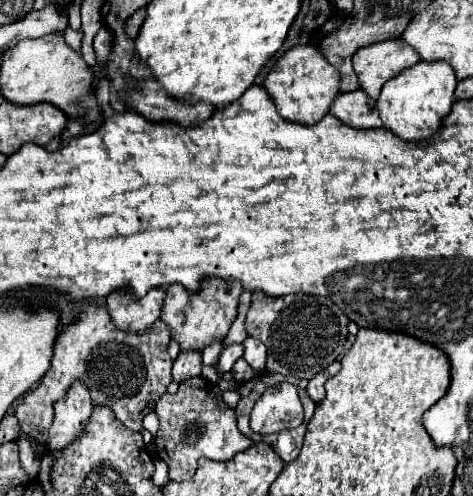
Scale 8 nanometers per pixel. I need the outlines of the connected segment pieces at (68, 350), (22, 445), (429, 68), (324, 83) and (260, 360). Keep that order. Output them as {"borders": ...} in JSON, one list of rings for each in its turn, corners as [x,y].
{"borders":[[[[87,305],[77,321],[57,337],[51,367],[39,385],[17,403],[15,417],[19,419],[19,427],[27,435],[37,435],[35,439],[45,443],[53,421],[53,403],[67,397],[67,391],[75,381],[83,381],[91,391],[93,405],[111,407],[121,423],[131,431],[141,431],[143,415],[153,411],[155,401],[171,383],[173,359],[167,353],[169,341],[169,327],[161,319],[141,335],[123,333],[115,329],[105,307]]],[[[21,437],[21,439],[17,441],[17,445],[19,445],[21,467],[25,469],[25,473],[27,473],[31,479],[37,479],[39,469],[41,469],[41,461],[31,453],[31,447],[29,447],[27,437]]],[[[419,61],[413,67],[403,69],[403,73],[383,85],[377,99],[377,111],[383,127],[405,141],[429,139],[439,131],[441,119],[451,111],[455,87],[455,71],[447,61]]],[[[297,45],[285,51],[275,61],[271,71],[265,75],[261,87],[269,91],[281,117],[311,125],[315,121],[321,121],[323,115],[329,113],[331,101],[339,93],[339,73],[333,65],[325,61],[315,45]]],[[[247,337],[243,341],[243,347],[245,347],[243,359],[251,365],[251,369],[263,371],[265,369],[265,355],[267,355],[267,349],[263,349],[263,343],[255,337]]]]}

